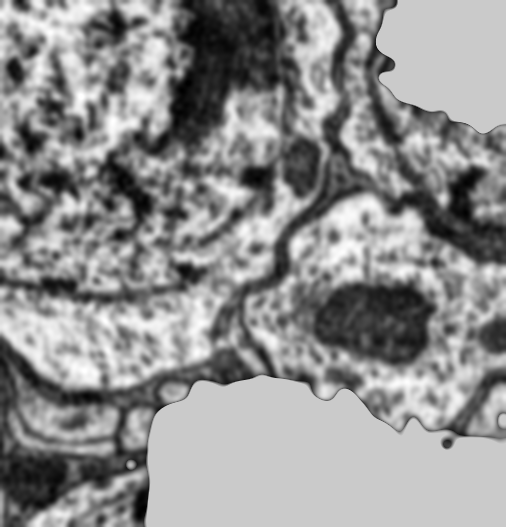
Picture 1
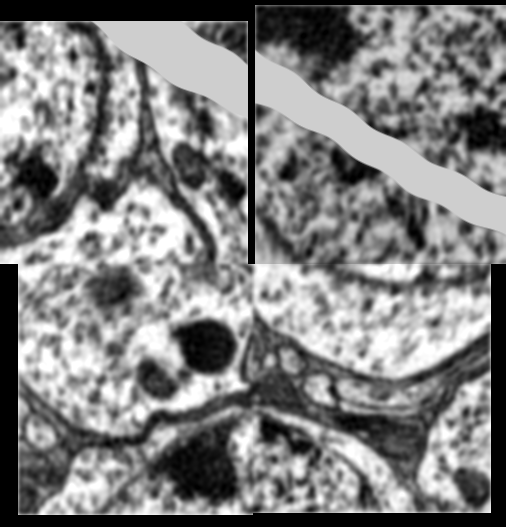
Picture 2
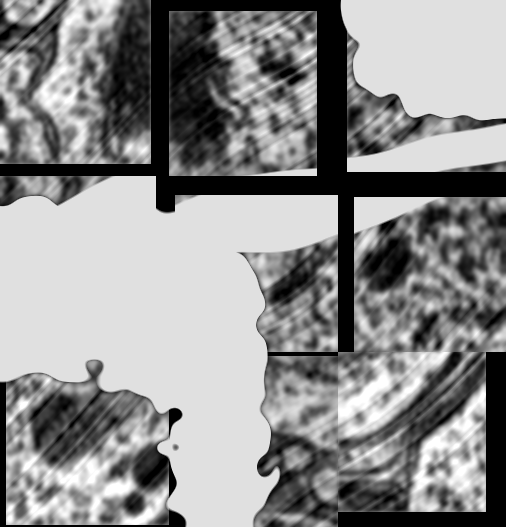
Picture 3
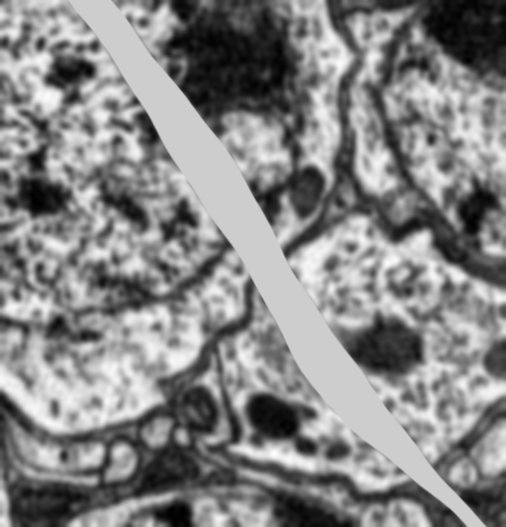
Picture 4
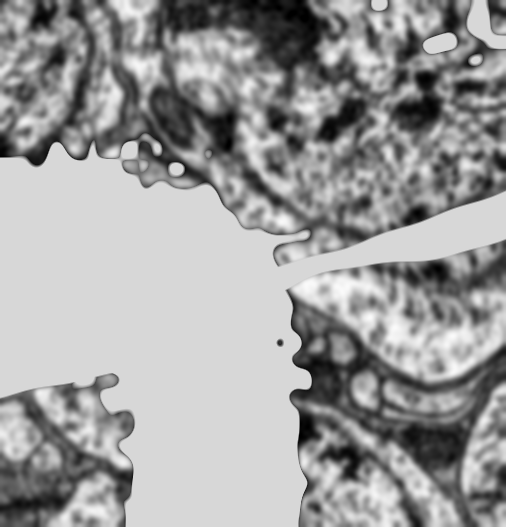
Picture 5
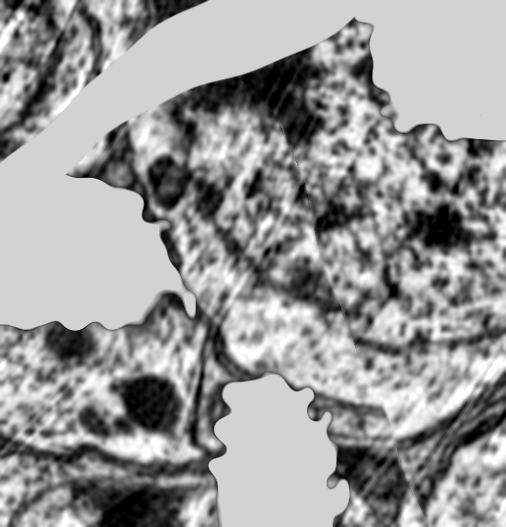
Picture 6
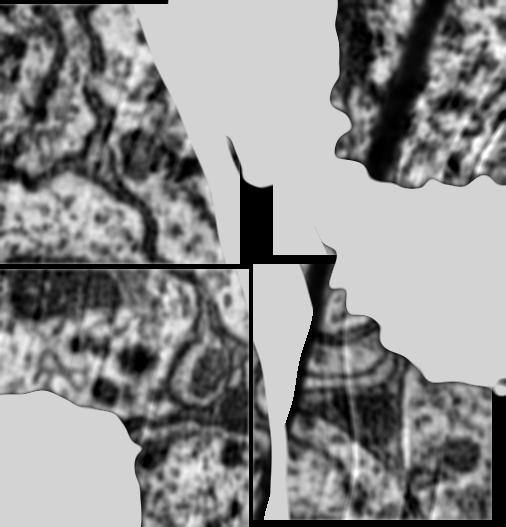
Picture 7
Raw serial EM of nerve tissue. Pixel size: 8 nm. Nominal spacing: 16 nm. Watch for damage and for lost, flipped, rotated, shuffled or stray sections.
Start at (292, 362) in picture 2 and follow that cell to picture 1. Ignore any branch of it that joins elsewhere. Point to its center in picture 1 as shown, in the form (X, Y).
(176, 395)

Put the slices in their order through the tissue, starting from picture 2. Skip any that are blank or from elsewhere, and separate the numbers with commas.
2, 6, 4, 3, 5, 7, 1

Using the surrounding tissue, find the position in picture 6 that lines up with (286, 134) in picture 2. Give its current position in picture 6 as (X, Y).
(254, 153)

